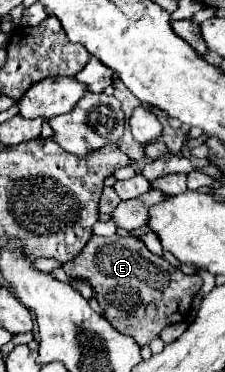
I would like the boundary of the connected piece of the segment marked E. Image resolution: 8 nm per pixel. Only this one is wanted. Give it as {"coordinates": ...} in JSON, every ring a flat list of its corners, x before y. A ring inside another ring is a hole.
{"coordinates":[[94,235,82,253,64,263,62,269,68,277,88,279,108,323,120,333,130,335,140,347,158,337,166,325,182,321,190,311,192,297,202,285,198,275,184,275,164,257,150,253,136,237]]}

